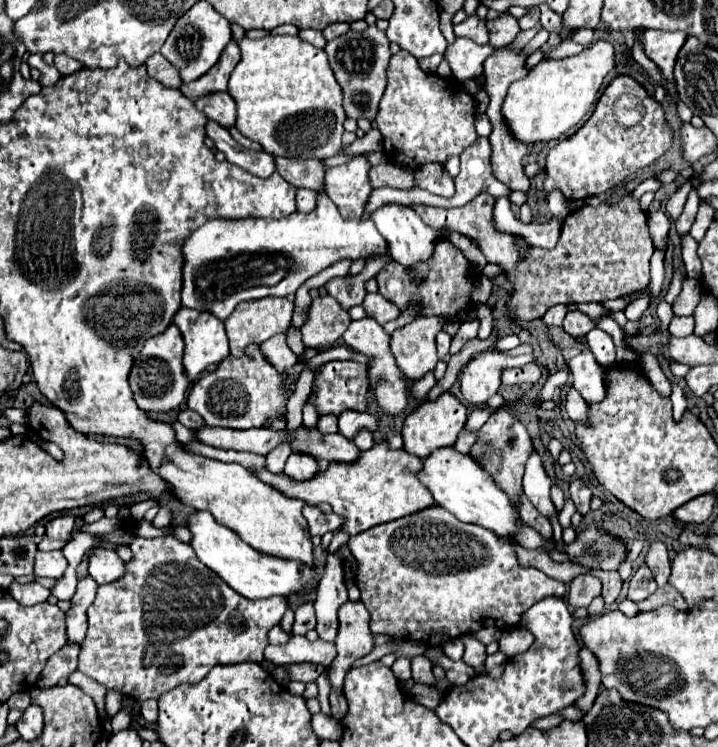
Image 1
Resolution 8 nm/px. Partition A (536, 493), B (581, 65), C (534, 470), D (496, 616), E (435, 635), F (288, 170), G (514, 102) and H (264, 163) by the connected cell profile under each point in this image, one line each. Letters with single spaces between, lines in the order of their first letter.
A C
B G
D E
F
H

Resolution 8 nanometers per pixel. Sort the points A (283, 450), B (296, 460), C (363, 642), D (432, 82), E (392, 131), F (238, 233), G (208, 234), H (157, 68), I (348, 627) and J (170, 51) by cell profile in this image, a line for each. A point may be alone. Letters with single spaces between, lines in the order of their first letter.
A
B
C I
D E
F G
H
J

